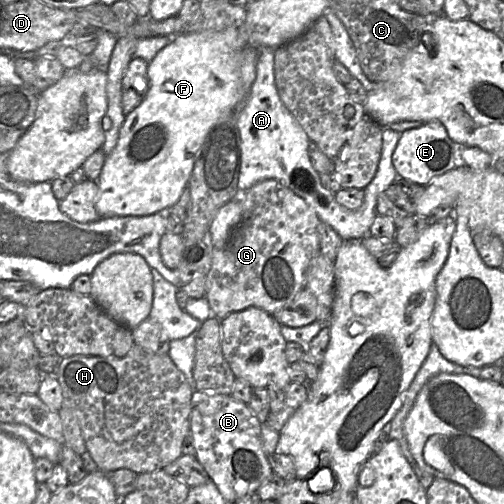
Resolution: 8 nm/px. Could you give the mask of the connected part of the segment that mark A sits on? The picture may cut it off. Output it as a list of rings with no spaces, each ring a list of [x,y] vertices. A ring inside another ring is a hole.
[[[270,47],[256,48],[256,78],[238,116],[238,129],[241,142],[241,162],[238,179],[238,192],[244,193],[255,184],[275,179],[300,196],[316,212],[321,220],[331,226],[345,240],[361,240],[369,235],[369,230],[377,216],[377,199],[380,193],[400,178],[392,164],[392,154],[401,133],[424,124],[421,121],[399,121],[382,126],[382,150],[377,171],[371,182],[364,188],[361,206],[349,210],[340,205],[335,194],[321,184],[320,174],[313,168],[309,157],[310,139],[288,108],[282,102],[275,82],[274,51]]]

